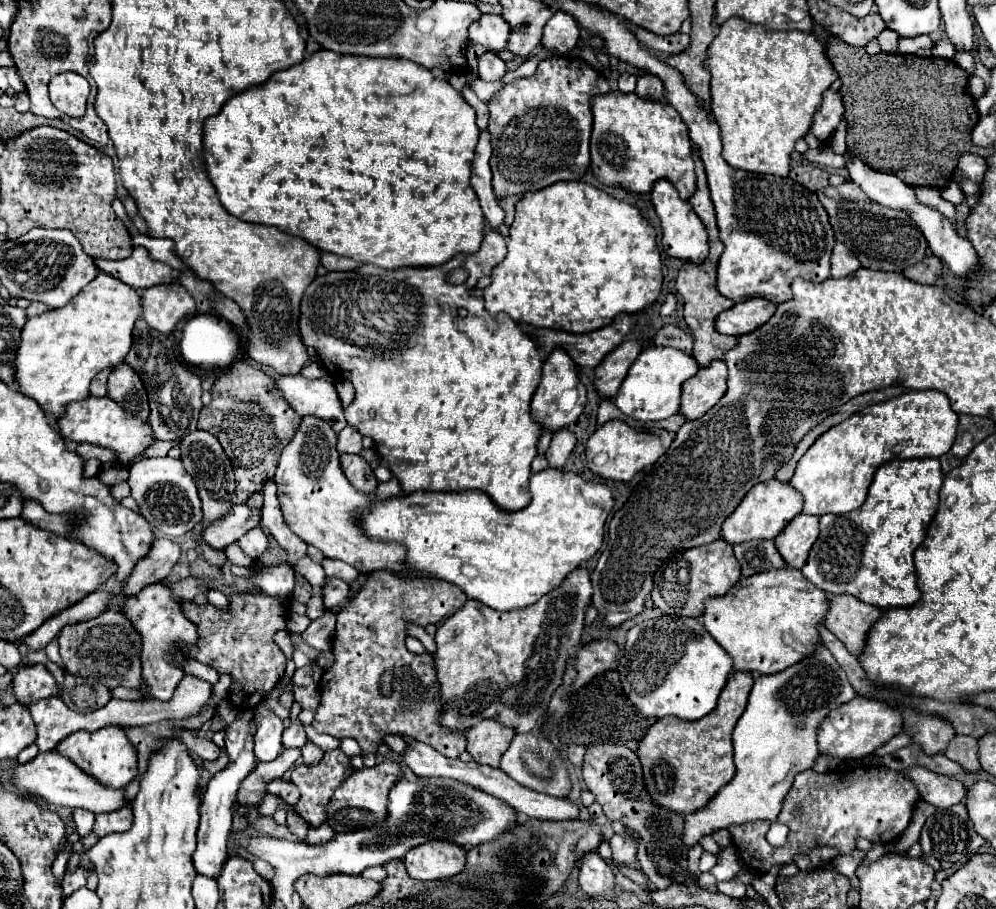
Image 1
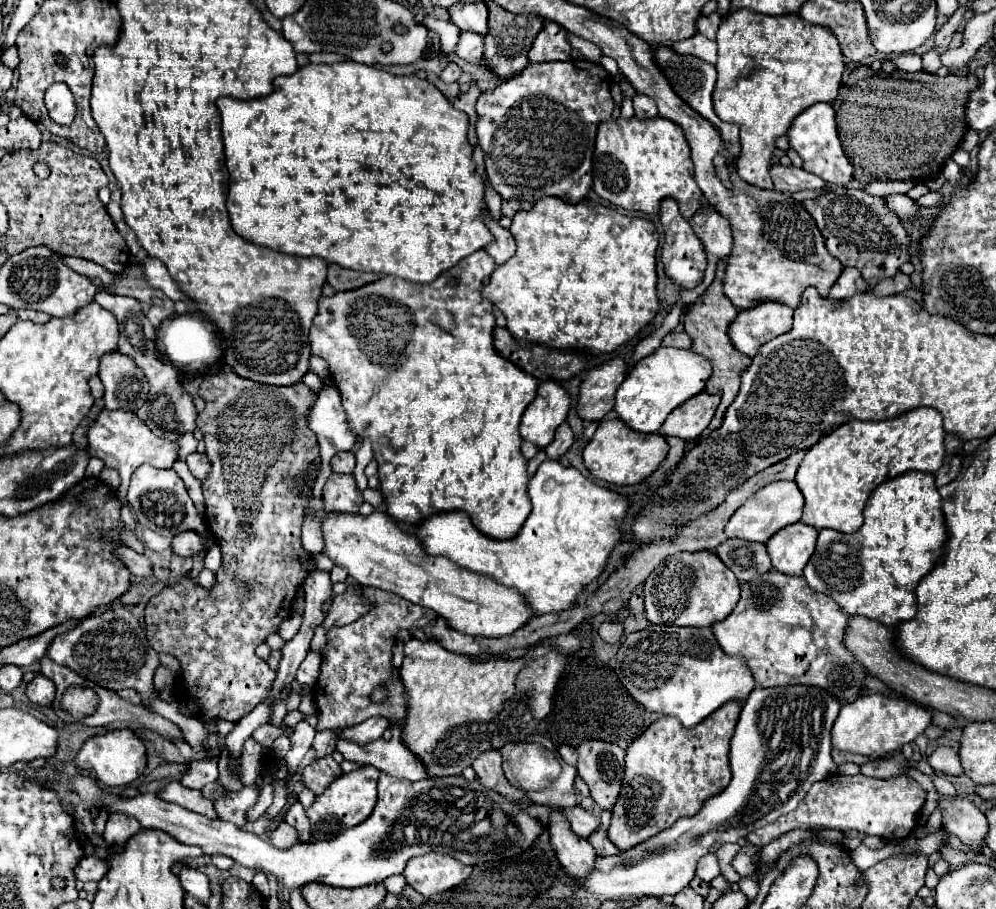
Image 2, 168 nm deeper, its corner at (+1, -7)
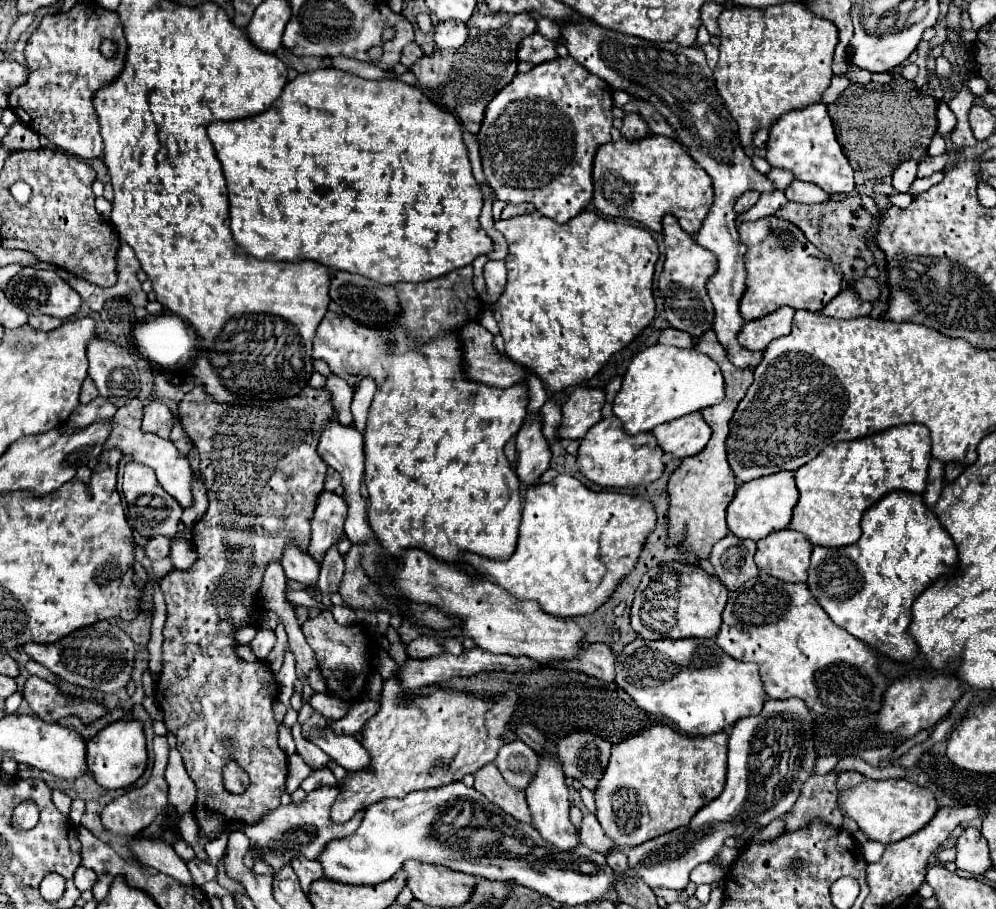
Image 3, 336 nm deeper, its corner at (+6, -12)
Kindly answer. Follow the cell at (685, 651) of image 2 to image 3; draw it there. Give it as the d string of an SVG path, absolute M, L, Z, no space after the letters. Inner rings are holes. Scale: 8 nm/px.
M636 638L616 656L616 684L652 714L662 714L688 734L716 734L736 720L760 714L766 692L756 664L730 658L716 640L648 640Z

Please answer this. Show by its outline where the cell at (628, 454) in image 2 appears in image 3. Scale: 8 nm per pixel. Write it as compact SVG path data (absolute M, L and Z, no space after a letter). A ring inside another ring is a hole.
M606 416L596 422L580 442L576 462L580 472L594 484L604 488L624 488L624 486L638 486L650 484L658 480L664 472L662 464L662 450L656 444L652 432L630 436L624 432L622 422L616 416Z

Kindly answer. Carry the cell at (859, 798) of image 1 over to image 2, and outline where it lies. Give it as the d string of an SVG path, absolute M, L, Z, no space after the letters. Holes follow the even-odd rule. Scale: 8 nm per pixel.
M831 775L823 781L817 781L805 795L805 799L801 801L801 805L793 811L787 813L785 817L779 817L773 825L765 825L753 833L749 833L745 837L745 843L755 845L755 847L765 847L771 841L775 841L779 835L789 833L791 829L839 829L841 833L845 831L859 831L861 835L877 835L885 841L899 841L905 839L913 833L915 825L917 825L917 817L919 817L919 809L925 803L925 791L921 789L921 785L911 779L909 775L899 775L899 777L889 777L889 779L875 779L875 777L865 777L865 775Z

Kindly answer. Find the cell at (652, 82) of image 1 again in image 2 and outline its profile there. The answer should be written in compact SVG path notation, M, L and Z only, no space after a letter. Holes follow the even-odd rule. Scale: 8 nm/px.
M635 95L633 97L633 107L635 107L635 115L639 119L649 119L649 117L655 117L657 115L657 105L653 99L645 97L645 95Z

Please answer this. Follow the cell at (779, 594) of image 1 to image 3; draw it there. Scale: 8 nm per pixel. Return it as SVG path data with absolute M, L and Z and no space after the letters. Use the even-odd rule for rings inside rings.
M760 572L756 578L744 582L738 590L728 592L728 604L722 616L724 622L716 642L734 660L754 660L760 666L760 676L768 698L800 698L814 712L836 714L842 718L874 716L882 708L882 698L890 686L890 680L880 672L878 656L858 638L846 630L840 630L828 618L828 614L824 614L824 608L816 602L806 584L788 584Z

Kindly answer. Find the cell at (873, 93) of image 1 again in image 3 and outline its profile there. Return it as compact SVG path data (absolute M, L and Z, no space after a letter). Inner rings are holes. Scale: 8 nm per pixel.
M892 78L886 86L876 82L870 82L868 86L850 84L838 100L828 106L828 114L834 122L836 138L854 168L856 184L890 176L906 158L924 158L938 124L934 100L922 96L914 82L908 82L906 78Z

